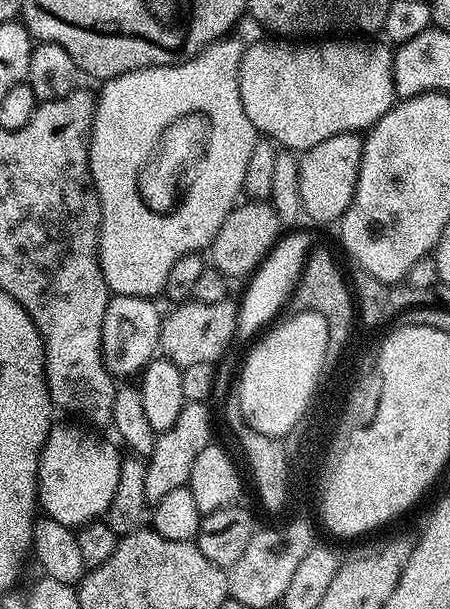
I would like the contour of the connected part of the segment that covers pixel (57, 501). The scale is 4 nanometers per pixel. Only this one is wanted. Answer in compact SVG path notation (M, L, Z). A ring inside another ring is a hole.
M70 425L53 426L39 457L37 500L45 516L73 529L101 518L119 483L121 460L110 442Z

